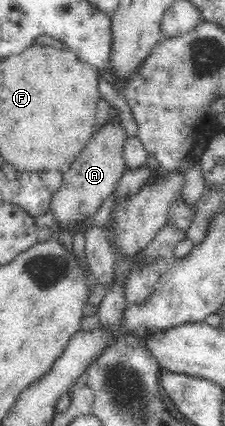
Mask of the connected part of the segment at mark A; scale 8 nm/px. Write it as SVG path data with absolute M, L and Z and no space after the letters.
M108 120L96 130L81 153L71 162L69 168L62 173L59 188L51 194L49 211L53 212L56 222L54 230L67 229L89 216L95 216L103 201L116 190L119 179L127 166L124 164L126 130L118 120Z

